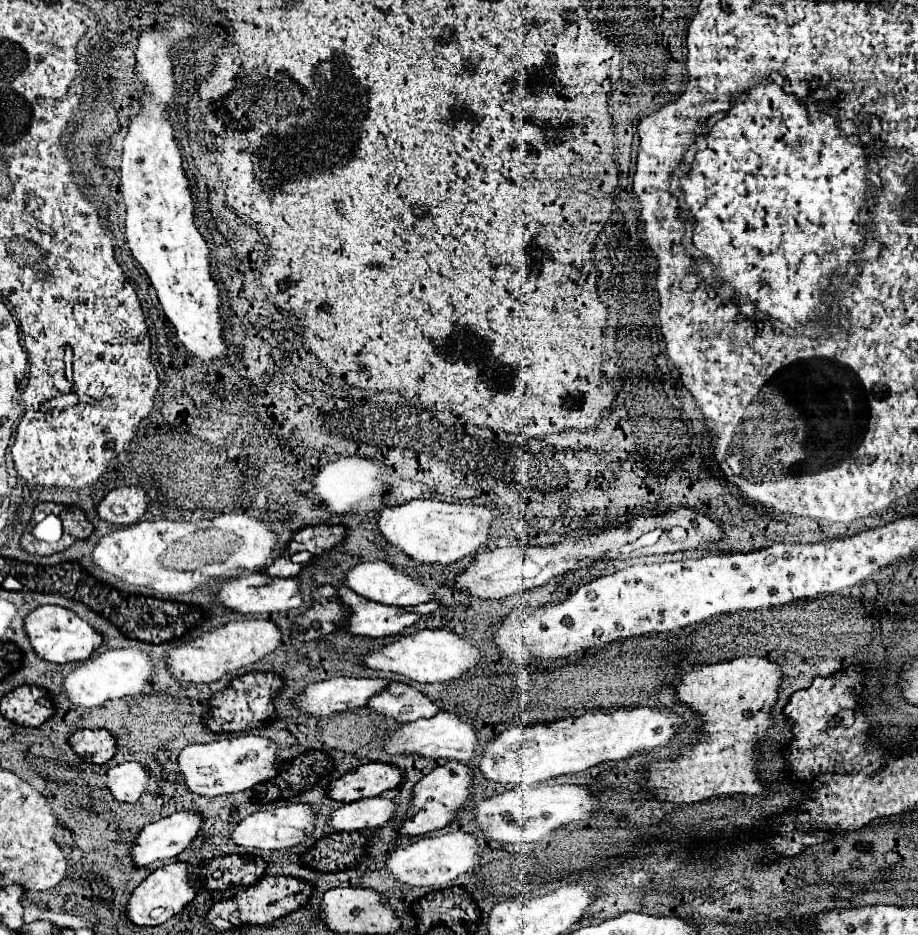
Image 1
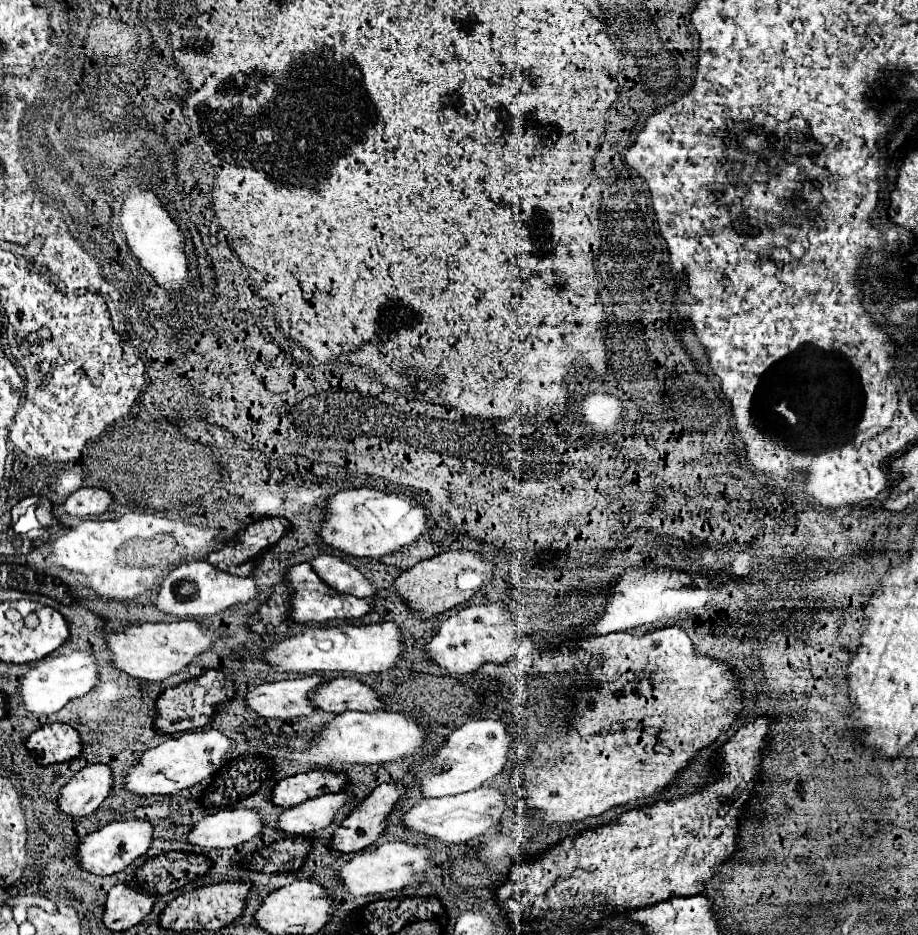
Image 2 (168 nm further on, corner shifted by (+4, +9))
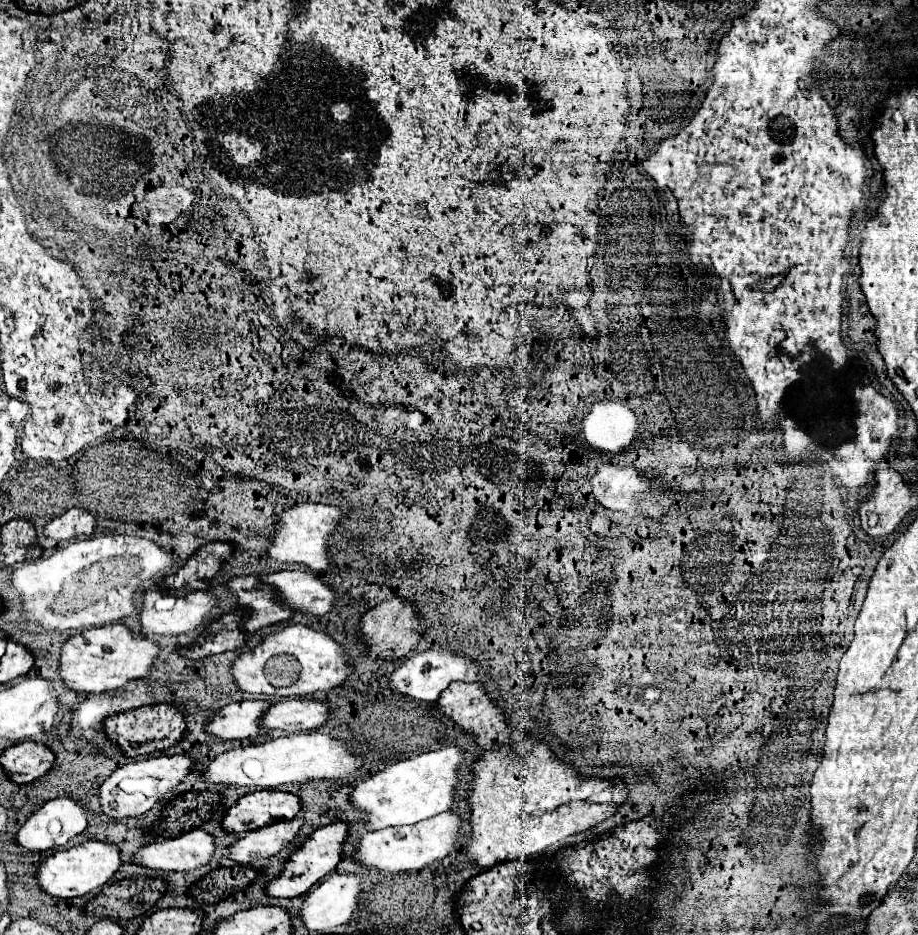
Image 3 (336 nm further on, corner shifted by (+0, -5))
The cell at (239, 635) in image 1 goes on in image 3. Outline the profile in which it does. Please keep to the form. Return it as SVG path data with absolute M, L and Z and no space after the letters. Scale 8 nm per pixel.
M125 625L85 629L63 643L59 657L59 681L65 689L77 693L103 693L109 689L119 689L127 681L141 679L145 673L149 673L157 651L157 643L151 643L141 635L131 635Z

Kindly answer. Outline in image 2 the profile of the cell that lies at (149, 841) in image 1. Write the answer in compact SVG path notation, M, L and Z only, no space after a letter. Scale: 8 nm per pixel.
M127 819L127 821L113 821L105 825L103 829L89 833L81 843L79 843L79 853L77 861L83 869L95 873L95 875L113 875L123 869L127 869L137 857L145 855L151 849L151 843L155 841L153 835L155 827L147 819Z

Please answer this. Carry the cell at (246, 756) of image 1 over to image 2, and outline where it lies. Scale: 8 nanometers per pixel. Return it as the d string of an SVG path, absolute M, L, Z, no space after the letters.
M217 729L183 733L155 749L149 749L141 757L139 765L127 773L125 787L133 793L143 793L143 795L165 795L165 793L177 793L189 789L201 783L203 779L211 779L219 771L219 767L227 761L233 747L237 747L237 743Z

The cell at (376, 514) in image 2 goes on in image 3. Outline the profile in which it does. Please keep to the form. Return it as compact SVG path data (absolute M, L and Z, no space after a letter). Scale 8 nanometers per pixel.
M319 503L291 505L279 513L273 531L269 533L271 545L265 549L265 555L281 563L297 563L311 571L323 571L327 569L329 563L327 539L329 533L335 531L339 519L341 519L341 511L329 505L319 505Z

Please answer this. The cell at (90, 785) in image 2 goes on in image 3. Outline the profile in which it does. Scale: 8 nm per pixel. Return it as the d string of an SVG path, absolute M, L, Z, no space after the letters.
M59 797L59 799L47 801L39 811L35 811L21 825L21 829L15 833L13 841L21 849L31 851L31 853L43 853L43 851L49 851L49 849L63 847L69 839L73 839L73 837L77 837L79 833L85 831L85 827L87 827L87 815L89 815L89 811L81 803L73 803L73 799Z

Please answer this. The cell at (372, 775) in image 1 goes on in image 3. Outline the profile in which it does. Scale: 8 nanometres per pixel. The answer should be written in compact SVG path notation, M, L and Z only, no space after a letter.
M255 791L243 795L237 803L233 803L221 821L221 829L225 833L241 833L255 827L271 825L281 819L295 819L301 811L299 797L283 791Z

